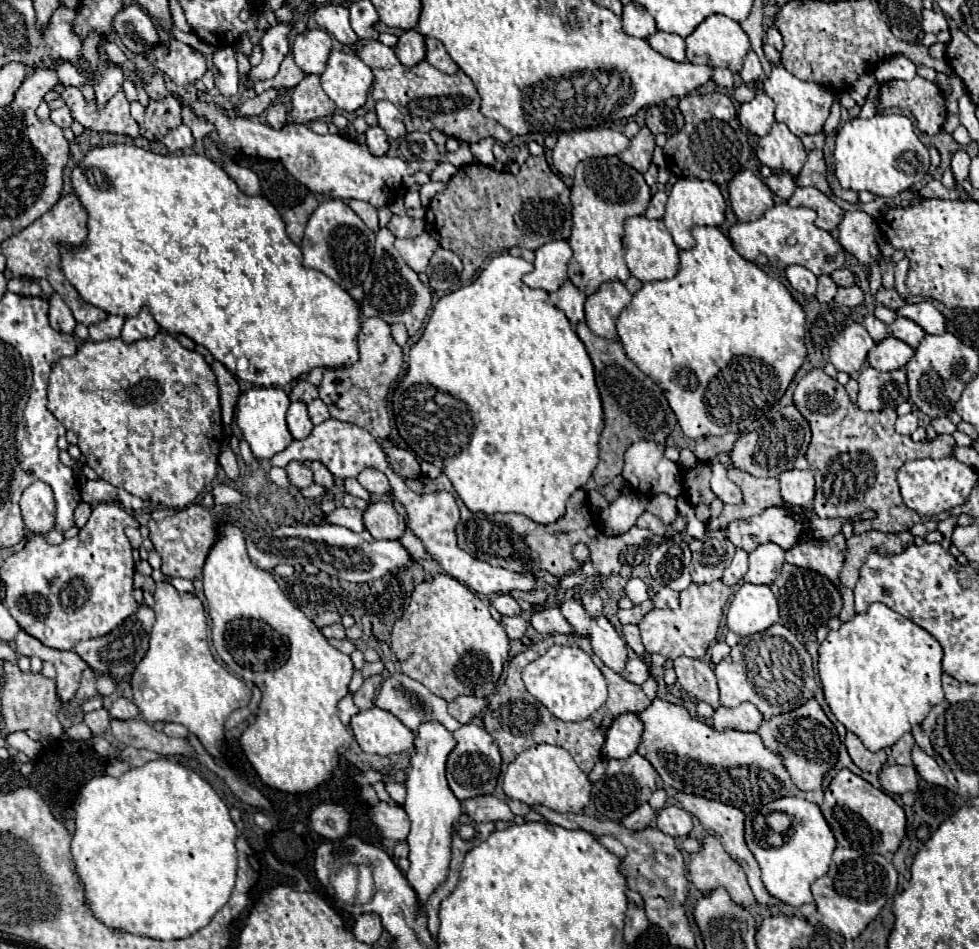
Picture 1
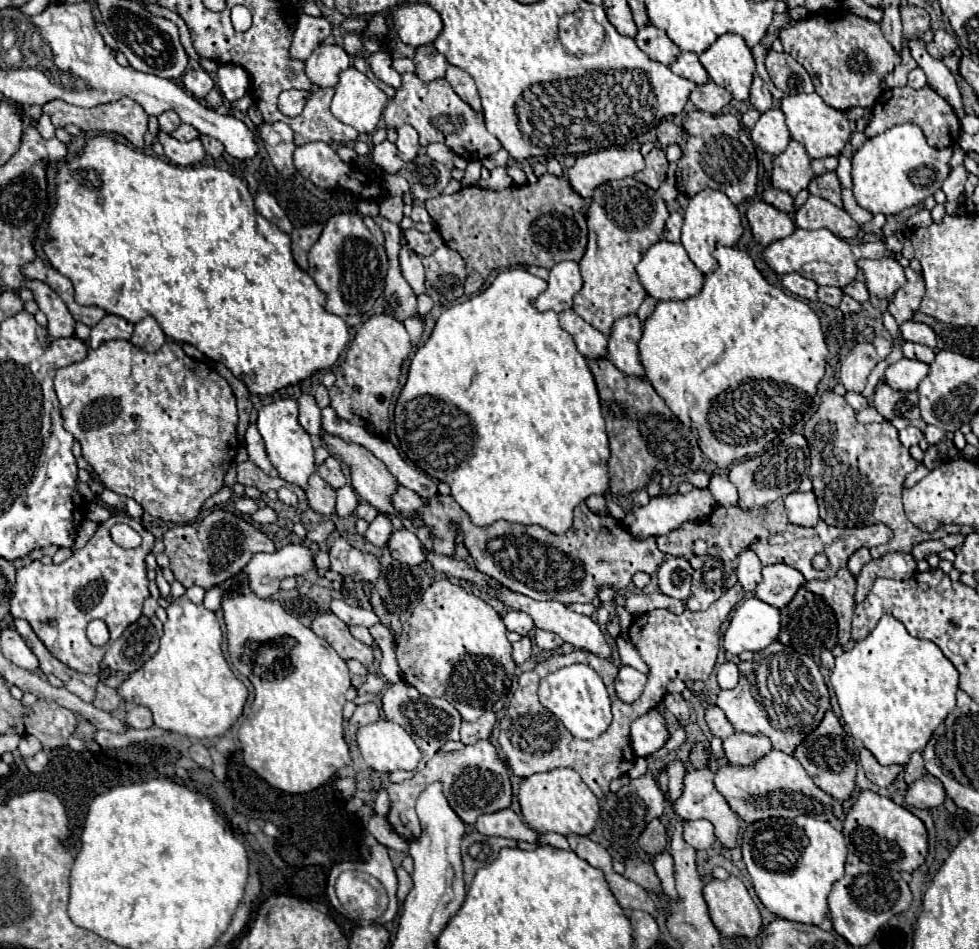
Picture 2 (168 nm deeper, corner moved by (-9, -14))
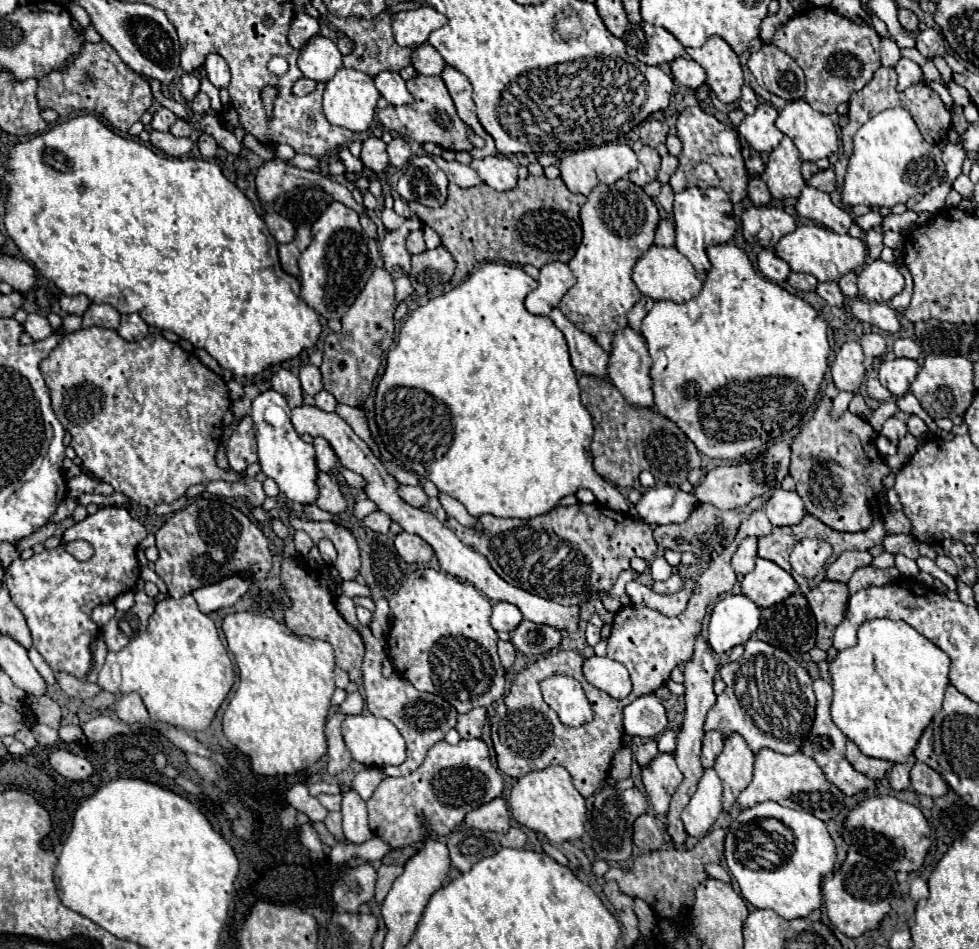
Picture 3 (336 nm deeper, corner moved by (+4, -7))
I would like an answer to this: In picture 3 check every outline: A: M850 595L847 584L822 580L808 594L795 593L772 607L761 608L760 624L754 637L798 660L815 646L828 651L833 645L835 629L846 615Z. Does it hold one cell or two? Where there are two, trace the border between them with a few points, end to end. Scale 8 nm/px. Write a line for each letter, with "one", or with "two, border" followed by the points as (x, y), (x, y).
A: two, border (805, 594), (805, 599), (815, 619), (815, 645)

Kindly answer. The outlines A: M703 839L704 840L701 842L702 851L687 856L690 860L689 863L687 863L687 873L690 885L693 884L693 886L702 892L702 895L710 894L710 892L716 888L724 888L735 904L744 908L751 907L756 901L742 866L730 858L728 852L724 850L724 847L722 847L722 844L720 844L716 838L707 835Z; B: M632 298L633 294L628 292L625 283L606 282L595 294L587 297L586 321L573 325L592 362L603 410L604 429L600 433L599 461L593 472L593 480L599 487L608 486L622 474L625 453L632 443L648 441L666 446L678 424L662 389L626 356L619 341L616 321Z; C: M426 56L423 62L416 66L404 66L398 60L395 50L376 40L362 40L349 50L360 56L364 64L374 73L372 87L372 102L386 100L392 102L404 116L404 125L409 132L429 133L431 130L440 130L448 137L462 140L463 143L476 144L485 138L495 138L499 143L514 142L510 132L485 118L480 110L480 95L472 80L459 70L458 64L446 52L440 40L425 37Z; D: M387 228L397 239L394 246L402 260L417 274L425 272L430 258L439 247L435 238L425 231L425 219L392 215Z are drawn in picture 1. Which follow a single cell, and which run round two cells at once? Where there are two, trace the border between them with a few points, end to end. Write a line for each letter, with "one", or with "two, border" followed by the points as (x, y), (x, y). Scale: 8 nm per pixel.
A: one
B: two, border (585, 322), (587, 327), (597, 335), (618, 341)
C: two, border (425, 58), (431, 65), (444, 73), (454, 73), (458, 68)
D: two, border (425, 231), (415, 237), (397, 239)

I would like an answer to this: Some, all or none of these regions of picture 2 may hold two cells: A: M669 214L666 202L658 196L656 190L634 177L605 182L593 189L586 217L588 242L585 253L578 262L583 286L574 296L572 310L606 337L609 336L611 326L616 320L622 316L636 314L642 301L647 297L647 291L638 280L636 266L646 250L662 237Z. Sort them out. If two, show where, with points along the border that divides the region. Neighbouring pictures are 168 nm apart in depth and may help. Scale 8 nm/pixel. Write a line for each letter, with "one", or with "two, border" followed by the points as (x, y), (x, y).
A: one

